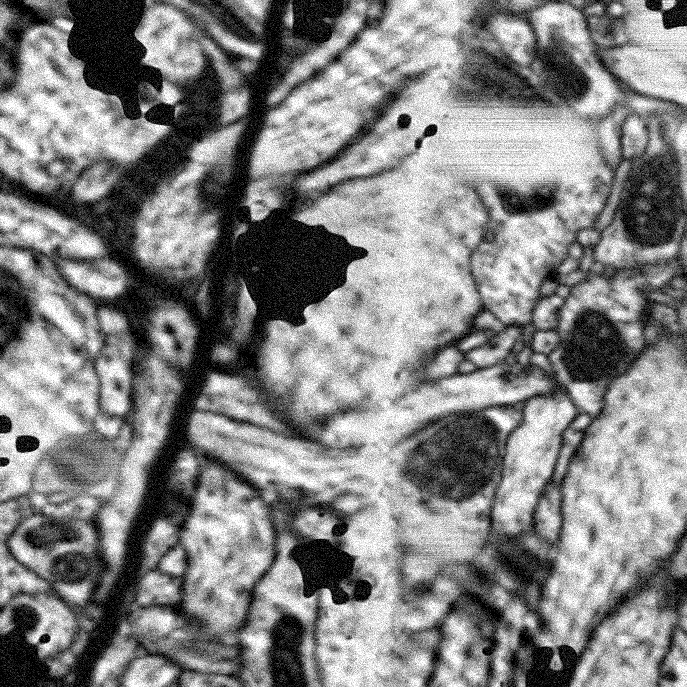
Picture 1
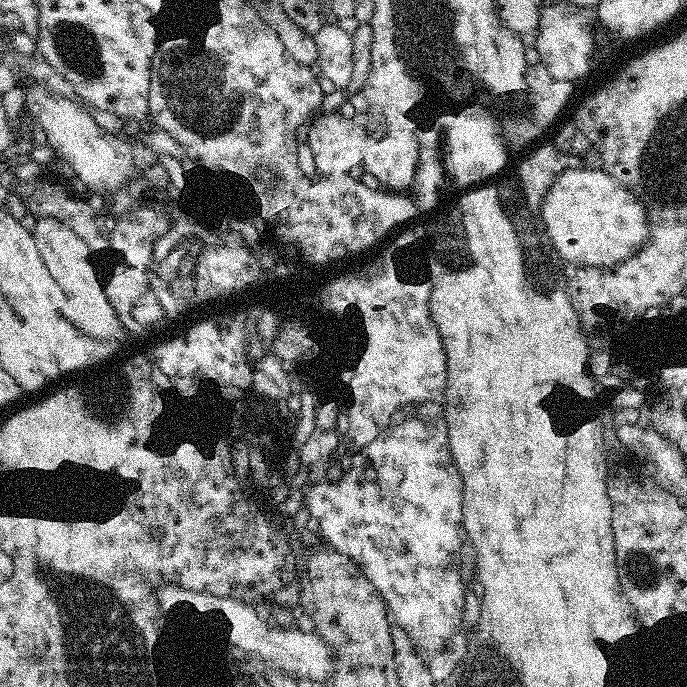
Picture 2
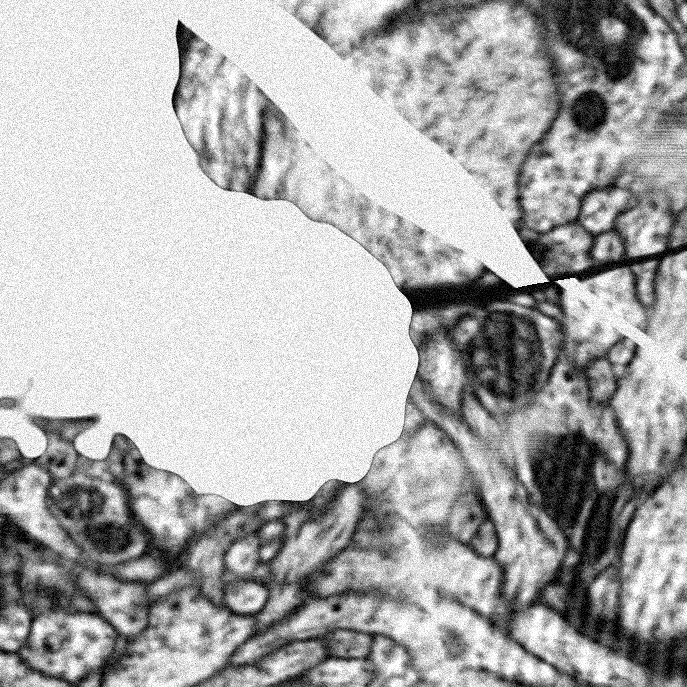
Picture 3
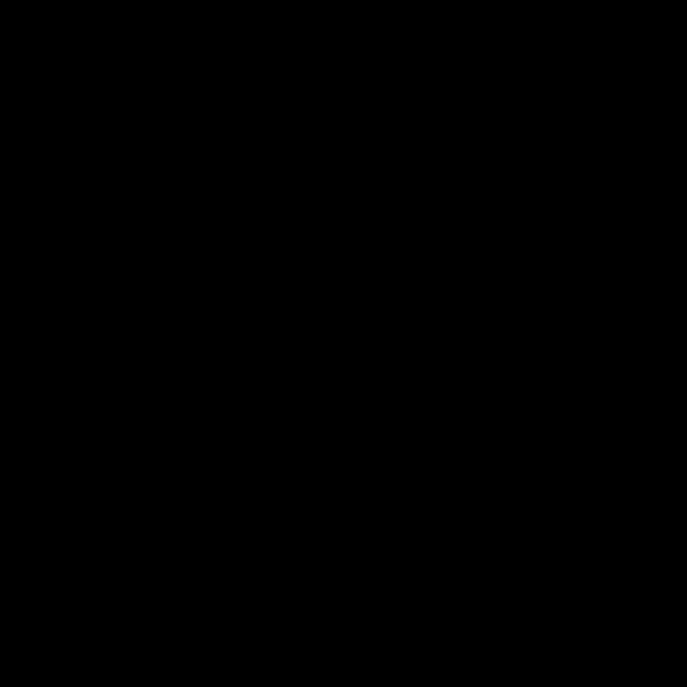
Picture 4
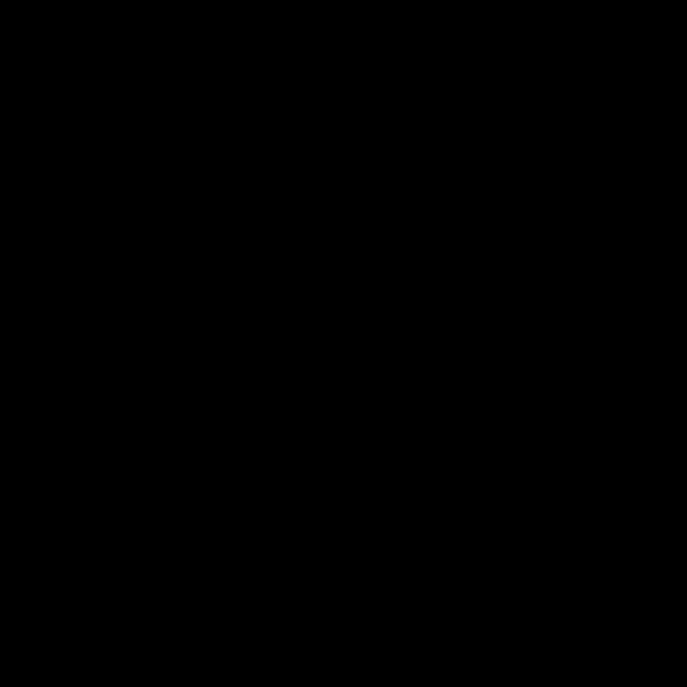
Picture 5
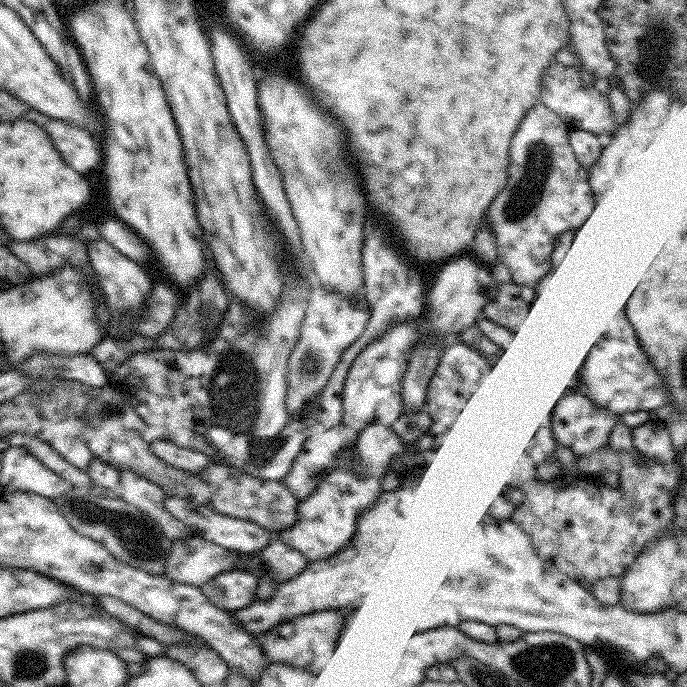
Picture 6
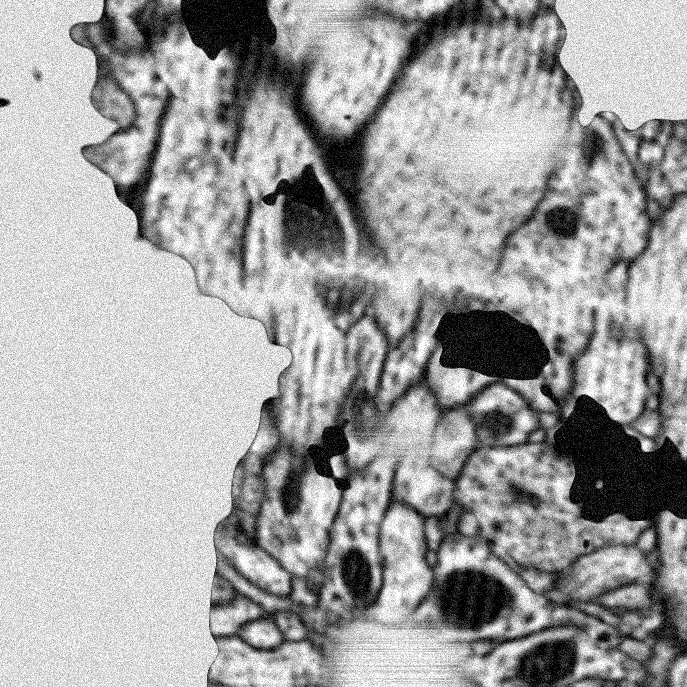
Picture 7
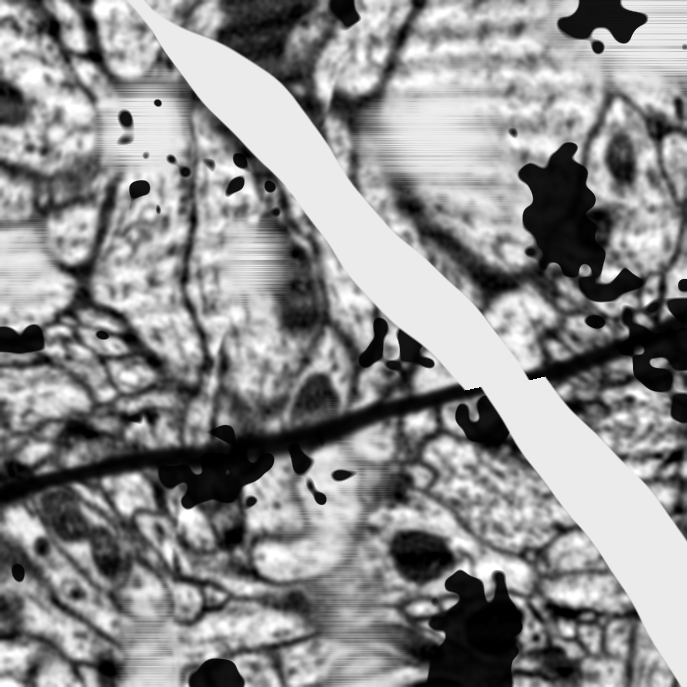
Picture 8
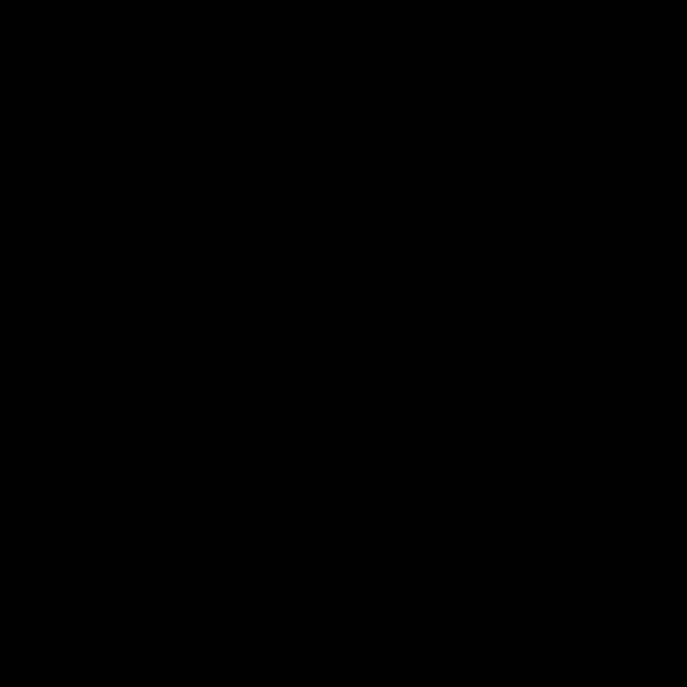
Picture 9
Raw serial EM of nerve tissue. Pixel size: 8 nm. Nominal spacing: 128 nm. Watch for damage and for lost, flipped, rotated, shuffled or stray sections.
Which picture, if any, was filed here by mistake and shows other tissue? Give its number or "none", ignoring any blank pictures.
2

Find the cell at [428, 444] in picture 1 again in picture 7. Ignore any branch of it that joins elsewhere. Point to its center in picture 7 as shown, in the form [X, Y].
[504, 418]

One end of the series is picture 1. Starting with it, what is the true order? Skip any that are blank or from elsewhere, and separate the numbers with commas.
1, 3, 7, 8, 6

